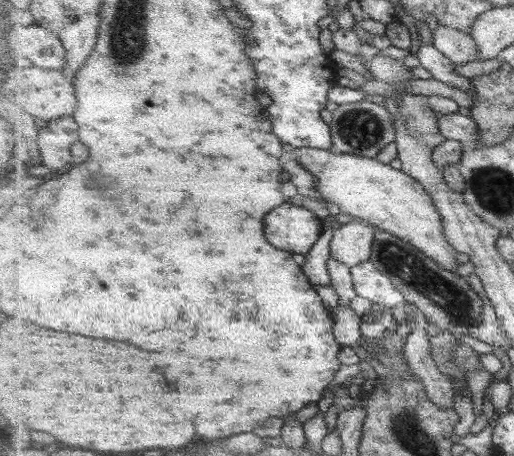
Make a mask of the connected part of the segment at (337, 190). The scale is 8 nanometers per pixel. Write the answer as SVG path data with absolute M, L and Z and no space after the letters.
M302 147L294 149L290 156L318 177L317 188L322 201L338 204L343 212L356 219L397 235L442 267L456 273L461 264L458 261L459 251L448 241L442 214L420 181L376 158L335 150Z

